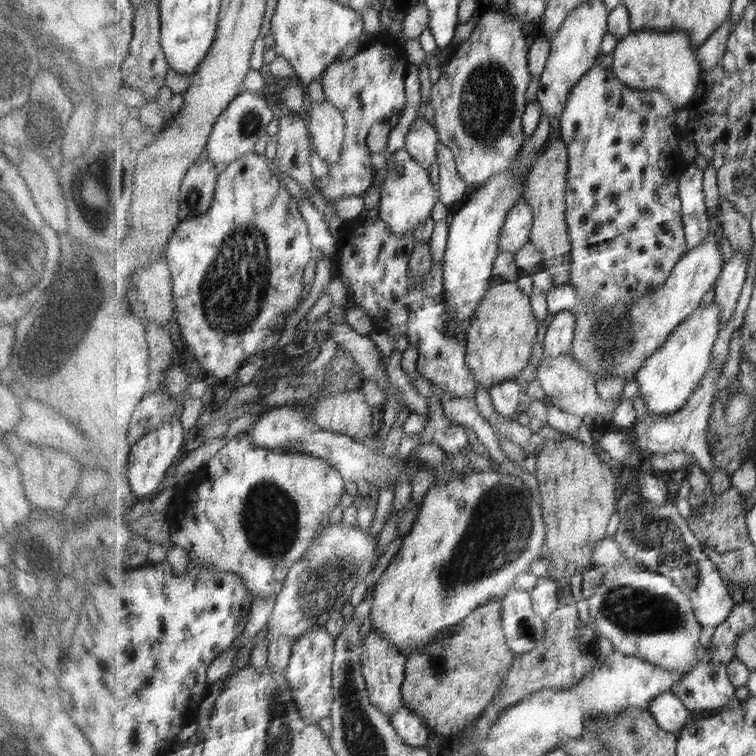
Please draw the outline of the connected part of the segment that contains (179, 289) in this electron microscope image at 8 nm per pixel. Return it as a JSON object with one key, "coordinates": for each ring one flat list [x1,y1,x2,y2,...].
{"coordinates":[[251,152,249,155,241,157,220,173,216,196,213,199,211,209,205,215,182,221,179,227,175,229,172,238,169,239,165,250,166,261,169,263,173,278,173,296,176,304,174,316,178,323,178,330,182,334,188,350,193,353,193,358,205,370,204,374,210,380,227,378,227,376,238,372,250,356,260,354,260,352,269,352,271,348,275,348,277,342,281,340,287,317,302,303,301,297,303,297,303,288,305,288,306,267,313,263,311,252,313,252,314,246,309,235,308,223,302,216,298,200,291,196,287,186,277,176,278,172,274,168,274,164,271,164,269,158,264,154,259,155]]}

